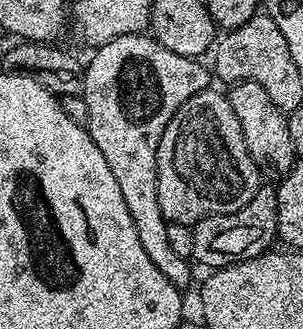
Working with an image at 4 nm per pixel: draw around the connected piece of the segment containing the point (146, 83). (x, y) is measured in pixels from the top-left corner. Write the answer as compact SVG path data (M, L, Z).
M145 33L136 35L120 35L111 41L107 41L102 47L96 48L92 52L93 60L87 63L84 68L85 82L83 84L83 94L87 101L87 113L89 121L87 130L89 135L95 141L95 145L99 145L99 153L103 153L103 158L107 160L107 165L111 165L111 173L115 176L115 181L119 181L119 189L123 192L123 201L127 201L127 213L131 213L131 221L135 221L135 233L139 233L139 241L143 244L143 250L147 252L147 257L151 257L151 265L156 265L159 273L163 273L163 277L167 277L167 281L171 281L171 285L175 285L178 289L185 289L185 286L193 279L193 271L190 260L179 257L179 253L175 253L175 249L171 249L170 243L167 241L167 223L163 217L163 209L159 209L159 185L157 184L157 150L159 149L159 141L163 137L166 125L171 121L171 117L175 117L175 113L181 106L191 97L195 97L195 93L206 90L210 86L211 71L208 66L205 67L201 61L197 59L188 59L179 53L171 53L171 49L167 49L163 45L159 45L156 39Z

